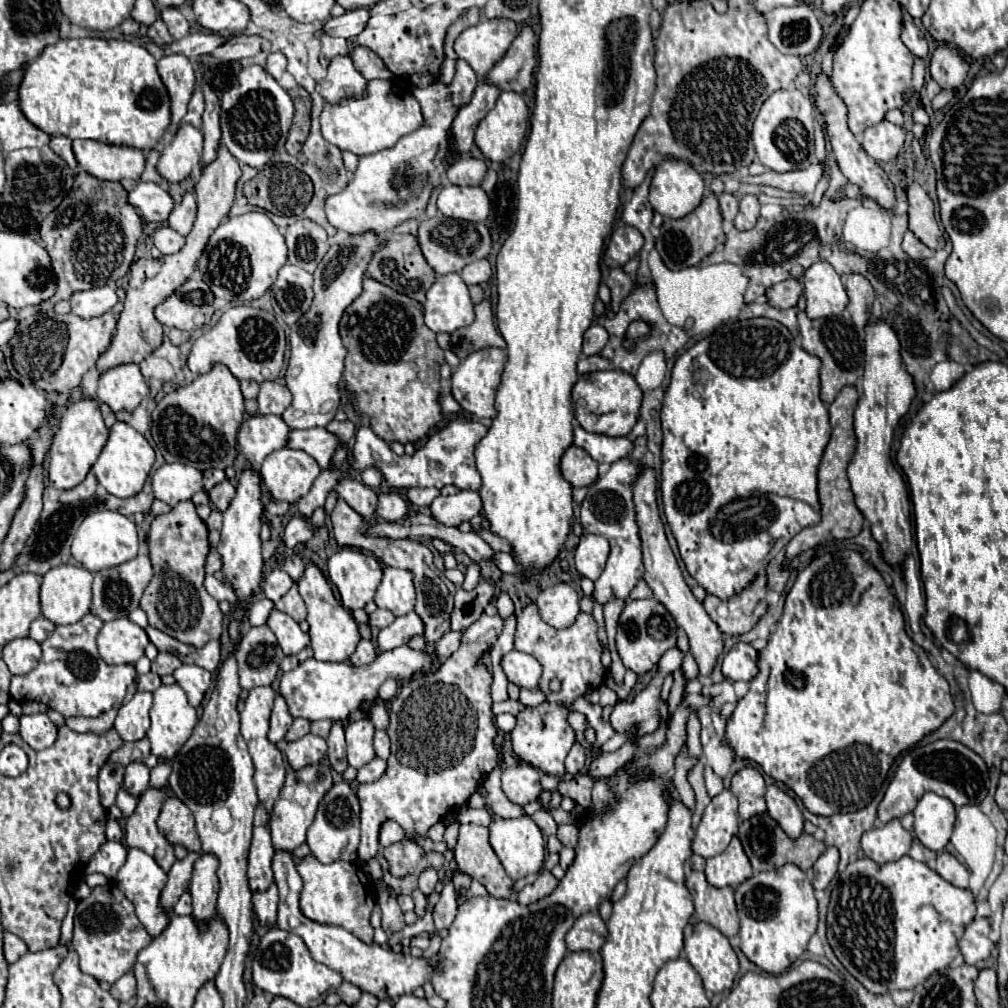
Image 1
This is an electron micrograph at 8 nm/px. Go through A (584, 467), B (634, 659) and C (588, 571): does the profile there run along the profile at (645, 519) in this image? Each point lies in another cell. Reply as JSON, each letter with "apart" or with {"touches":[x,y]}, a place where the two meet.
{"A":"apart","B":{"touches":[667,611]},"C":"apart"}

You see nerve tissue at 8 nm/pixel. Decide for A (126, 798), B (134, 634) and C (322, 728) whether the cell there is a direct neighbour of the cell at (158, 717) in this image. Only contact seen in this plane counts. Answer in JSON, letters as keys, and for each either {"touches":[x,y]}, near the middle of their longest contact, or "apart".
{"A":"apart","B":"apart","C":"apart"}

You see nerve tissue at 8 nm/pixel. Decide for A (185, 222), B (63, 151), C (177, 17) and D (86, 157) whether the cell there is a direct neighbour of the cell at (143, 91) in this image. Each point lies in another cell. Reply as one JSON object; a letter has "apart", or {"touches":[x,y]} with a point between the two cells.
{"A":"apart","B":{"touches":[63,135]},"C":"apart","D":{"touches":[110,143]}}

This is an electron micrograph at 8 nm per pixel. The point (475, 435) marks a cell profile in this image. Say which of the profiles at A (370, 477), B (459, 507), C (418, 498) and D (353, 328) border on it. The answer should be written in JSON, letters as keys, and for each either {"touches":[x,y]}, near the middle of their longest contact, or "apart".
{"A":{"touches":[378,468]},"B":{"touches":[469,489]},"C":{"touches":[422,487]},"D":{"touches":[377,434]}}

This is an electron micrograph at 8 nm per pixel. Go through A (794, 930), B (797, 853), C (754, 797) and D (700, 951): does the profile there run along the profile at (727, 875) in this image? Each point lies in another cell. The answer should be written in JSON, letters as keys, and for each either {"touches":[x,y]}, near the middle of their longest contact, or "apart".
{"A":{"touches":[745,880]},"B":{"touches":[745,853]},"C":"apart","D":"apart"}

